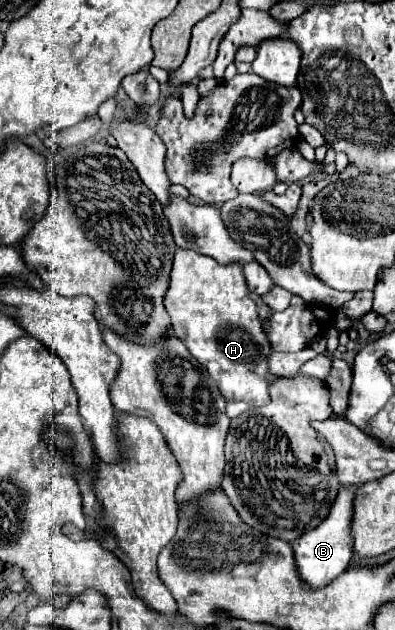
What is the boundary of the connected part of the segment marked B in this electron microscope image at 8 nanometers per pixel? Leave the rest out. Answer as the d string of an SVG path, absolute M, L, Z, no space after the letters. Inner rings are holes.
M341 488L329 516L313 530L307 530L301 534L297 540L291 542L293 546L293 556L295 556L295 568L303 584L307 584L311 590L321 590L327 584L331 584L341 572L347 570L349 560L351 560L351 548L349 548L349 516L353 516L351 504L353 504L353 492L357 488Z

